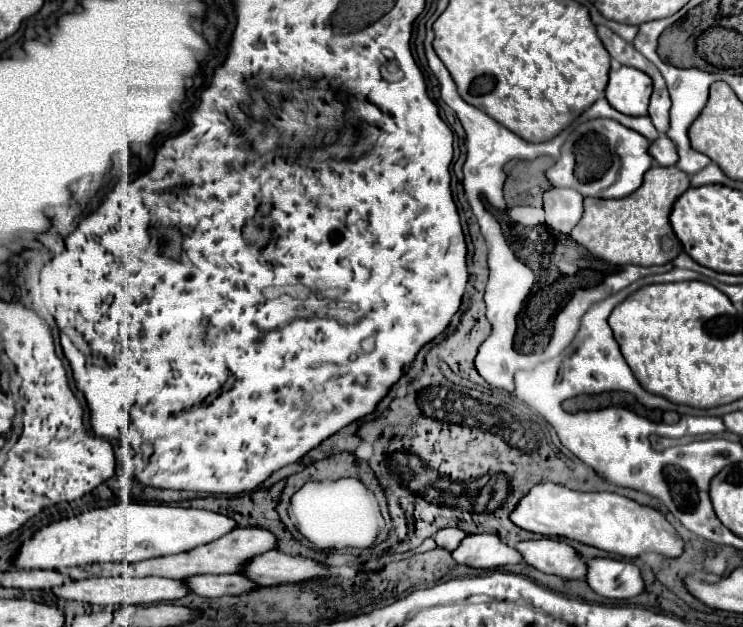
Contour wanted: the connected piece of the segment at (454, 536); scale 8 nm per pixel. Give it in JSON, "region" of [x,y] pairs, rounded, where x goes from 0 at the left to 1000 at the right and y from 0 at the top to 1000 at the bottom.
{"region":[[[596,842],[585,852],[585,864],[591,874],[599,874],[599,877],[612,877],[618,871],[618,861],[623,861],[626,848],[618,845],[618,842]]]}

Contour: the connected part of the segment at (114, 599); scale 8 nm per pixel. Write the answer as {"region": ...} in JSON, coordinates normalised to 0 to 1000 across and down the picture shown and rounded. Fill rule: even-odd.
{"region":[[[201,919],[201,922],[117,922],[117,925],[98,925],[82,935],[74,935],[66,941],[74,954],[85,957],[104,957],[104,960],[117,960],[117,963],[136,963],[136,967],[157,967],[157,963],[209,963],[209,960],[230,960],[238,954],[252,951],[252,938],[246,938],[244,925],[227,925],[227,922],[214,922],[214,919]]]}

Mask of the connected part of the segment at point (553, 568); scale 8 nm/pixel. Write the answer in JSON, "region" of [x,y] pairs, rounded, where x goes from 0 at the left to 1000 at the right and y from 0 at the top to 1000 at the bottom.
{"region":[[[742,858],[709,861],[699,864],[693,877],[704,887],[709,900],[734,915],[747,915],[755,922],[787,922],[790,903],[779,893],[777,880],[760,864]]]}

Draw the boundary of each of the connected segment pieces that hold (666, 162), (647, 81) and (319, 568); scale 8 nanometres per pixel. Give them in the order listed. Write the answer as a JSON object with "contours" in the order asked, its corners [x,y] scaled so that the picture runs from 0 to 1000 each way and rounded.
{"contours":[[[[887,217],[873,230],[873,249],[884,265],[908,265],[908,230],[898,217]]],[[[836,105],[830,115],[820,118],[820,134],[814,140],[817,163],[847,185],[865,185],[873,172],[876,124],[849,105]]],[[[362,877],[354,884],[346,884],[335,890],[324,912],[330,922],[349,935],[370,935],[384,928],[408,928],[429,919],[440,919],[432,896],[424,896],[419,890],[405,887],[386,887],[373,877]]]]}

